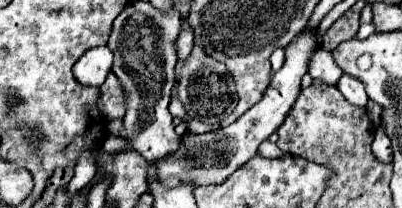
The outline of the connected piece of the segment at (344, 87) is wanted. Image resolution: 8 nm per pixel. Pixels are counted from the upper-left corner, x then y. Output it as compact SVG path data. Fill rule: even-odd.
M342 75L340 81L338 81L338 89L342 91L342 95L352 103L352 105L358 105L358 107L366 107L366 101L368 101L368 95L364 91L364 85L362 81L358 81L356 77L350 77L350 75Z

